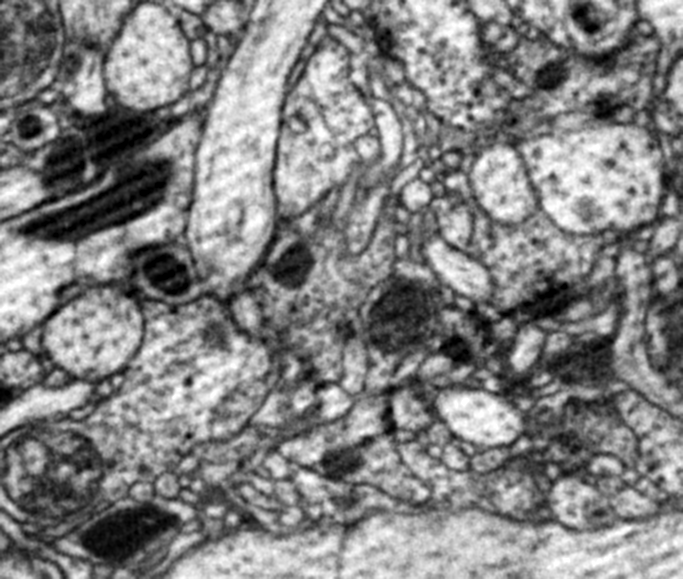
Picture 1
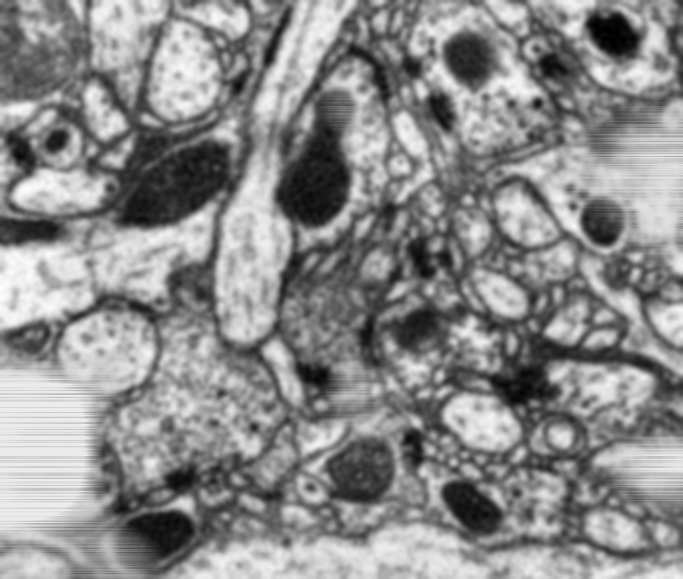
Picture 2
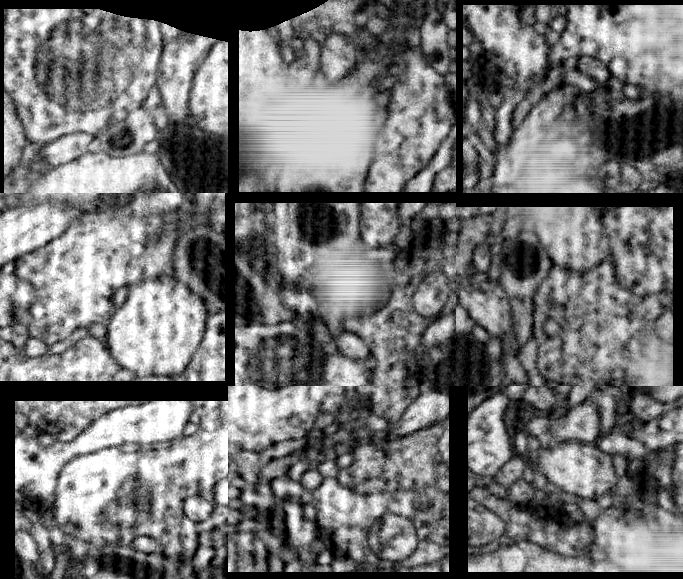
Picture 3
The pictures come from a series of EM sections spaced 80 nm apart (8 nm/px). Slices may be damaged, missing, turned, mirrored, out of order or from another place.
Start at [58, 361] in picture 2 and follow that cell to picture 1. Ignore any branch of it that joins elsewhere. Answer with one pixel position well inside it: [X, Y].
[94, 337]

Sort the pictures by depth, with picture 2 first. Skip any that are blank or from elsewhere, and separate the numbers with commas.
2, 1, 3

